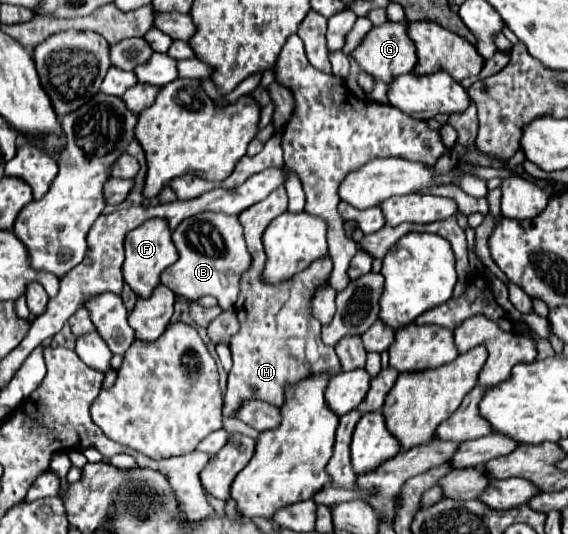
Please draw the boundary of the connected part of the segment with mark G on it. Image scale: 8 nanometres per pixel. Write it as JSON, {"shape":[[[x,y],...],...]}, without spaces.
{"shape":[[[387,21],[379,27],[373,27],[365,35],[361,45],[353,51],[353,57],[357,59],[361,71],[365,71],[385,83],[389,83],[389,79],[395,79],[397,75],[411,73],[413,67],[417,65],[417,55],[415,55],[415,43],[407,35],[407,21],[397,21],[397,23]]]}

